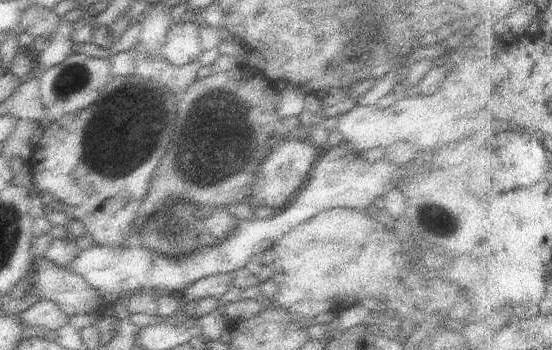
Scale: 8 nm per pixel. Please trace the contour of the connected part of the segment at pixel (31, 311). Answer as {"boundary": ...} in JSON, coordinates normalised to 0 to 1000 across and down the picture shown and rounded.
{"boundary":[[[69,849],[69,860],[43,891],[33,891],[29,909],[47,949],[56,946],[58,937],[72,937],[78,946],[105,943],[123,923],[123,906],[109,880],[76,849]]]}

